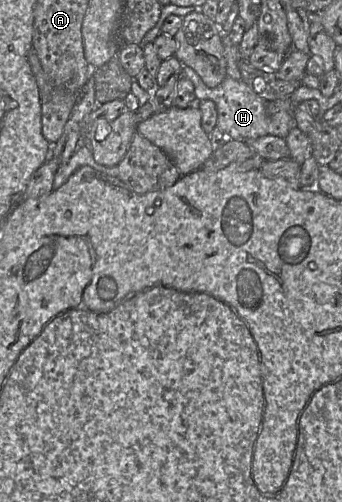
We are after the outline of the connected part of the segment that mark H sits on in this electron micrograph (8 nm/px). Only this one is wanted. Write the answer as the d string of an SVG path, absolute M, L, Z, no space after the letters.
M189 66L182 67L182 74L192 82L197 101L211 100L214 102L217 110L216 126L229 139L245 142L268 135L277 136L286 140L290 150L290 158L300 166L312 156L311 140L296 127L293 113L280 111L269 116L265 110L266 100L255 94L241 79L226 76L217 87L210 88L203 82L196 71Z

